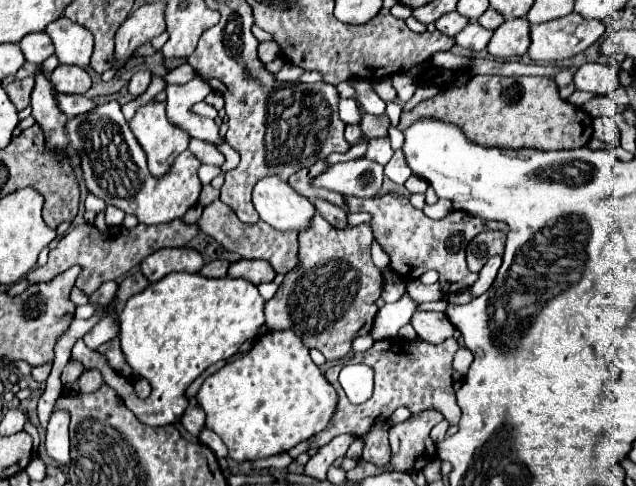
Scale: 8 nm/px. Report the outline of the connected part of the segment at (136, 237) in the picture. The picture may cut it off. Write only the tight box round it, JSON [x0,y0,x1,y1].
[28,221,198,295]

